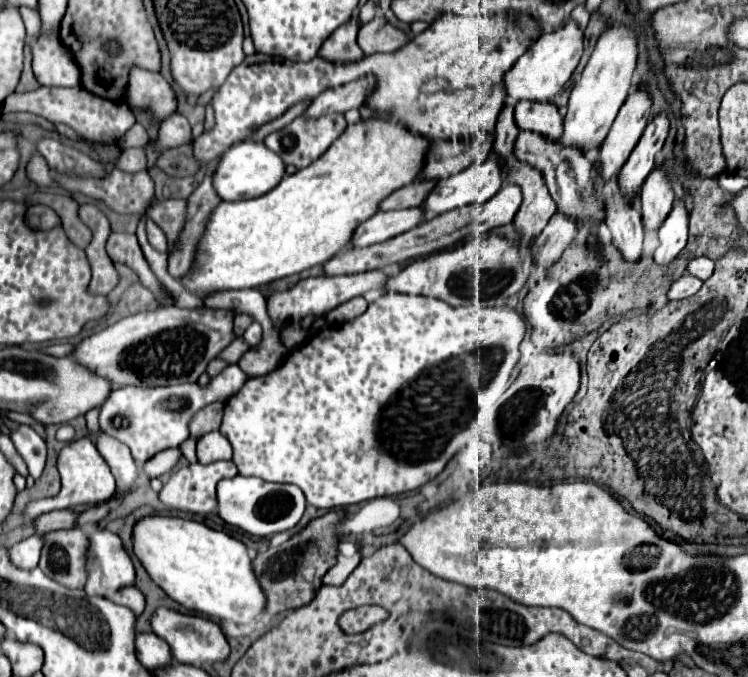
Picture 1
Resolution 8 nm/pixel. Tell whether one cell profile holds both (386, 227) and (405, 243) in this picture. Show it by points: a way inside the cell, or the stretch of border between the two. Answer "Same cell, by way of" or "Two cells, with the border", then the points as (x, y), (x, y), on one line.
Two cells, with the border (352, 247), (371, 246), (372, 244), (379, 244), (384, 242), (384, 240), (395, 238), (419, 226), (425, 219)

